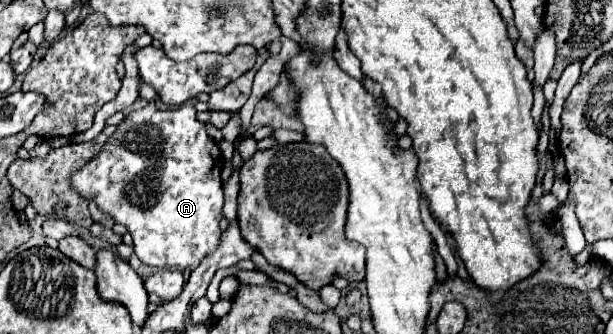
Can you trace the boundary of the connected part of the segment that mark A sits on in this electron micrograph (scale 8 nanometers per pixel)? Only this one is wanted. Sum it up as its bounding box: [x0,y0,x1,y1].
[74,102,224,270]

